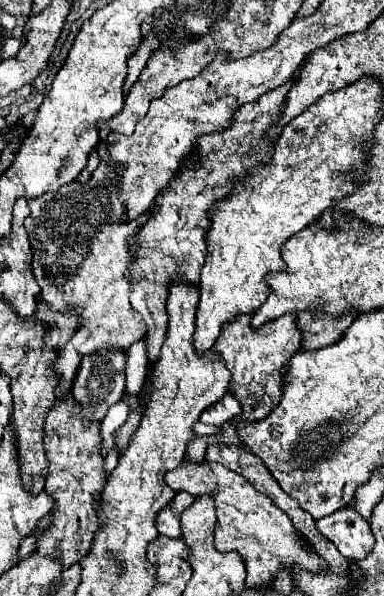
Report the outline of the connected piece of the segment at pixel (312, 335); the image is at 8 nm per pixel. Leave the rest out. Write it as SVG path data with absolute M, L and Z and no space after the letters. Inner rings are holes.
M299 312L295 320L303 334L301 350L317 350L337 342L345 328L355 320L355 316L349 314L333 320L333 316L309 316L309 312Z

